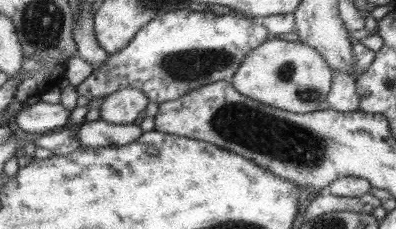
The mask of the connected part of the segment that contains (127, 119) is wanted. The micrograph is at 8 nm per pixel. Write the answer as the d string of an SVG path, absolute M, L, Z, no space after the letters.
M134 87L120 89L110 97L104 97L103 101L98 105L101 115L100 119L117 125L134 123L136 119L140 118L138 115L146 110L148 102L149 99L143 90Z

